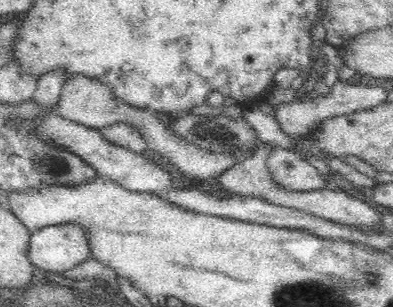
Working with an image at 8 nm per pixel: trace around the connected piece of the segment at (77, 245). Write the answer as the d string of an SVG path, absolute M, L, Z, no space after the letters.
M60 224L31 233L28 243L30 262L42 271L63 273L90 259L90 242L84 226Z

